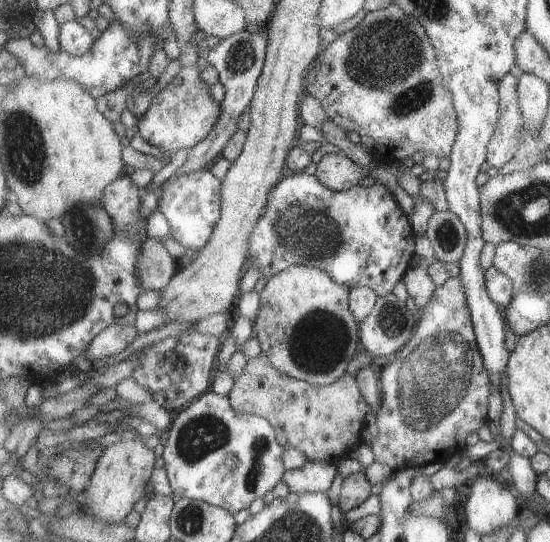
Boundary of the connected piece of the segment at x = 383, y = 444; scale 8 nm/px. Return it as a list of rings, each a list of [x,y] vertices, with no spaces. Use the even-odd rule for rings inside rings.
[[[452,277],[445,285],[438,287],[431,295],[431,301],[419,314],[413,337],[380,375],[383,401],[377,415],[379,437],[372,451],[376,463],[387,465],[392,473],[409,468],[422,468],[437,461],[447,463],[453,455],[461,454],[465,450],[465,439],[489,421],[489,375],[485,371],[461,277]]]

